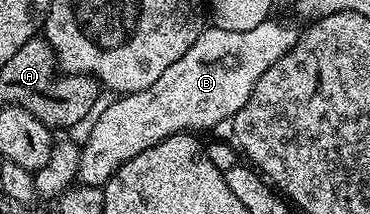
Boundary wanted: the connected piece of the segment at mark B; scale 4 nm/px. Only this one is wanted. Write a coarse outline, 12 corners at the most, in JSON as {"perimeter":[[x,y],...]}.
{"perimeter":[[206,27],[95,114],[76,181],[102,187],[175,133],[212,131],[298,29]]}

